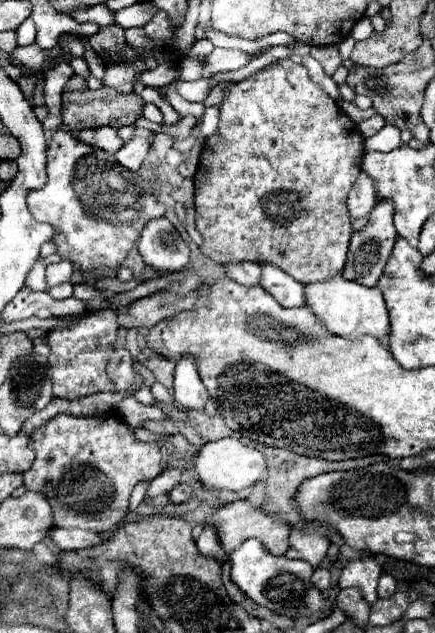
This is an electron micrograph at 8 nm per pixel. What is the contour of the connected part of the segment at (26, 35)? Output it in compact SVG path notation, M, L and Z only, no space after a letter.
M27 18L27 20L17 28L17 42L19 42L19 46L33 44L33 42L35 42L35 34L37 34L35 22L33 22L33 18Z

